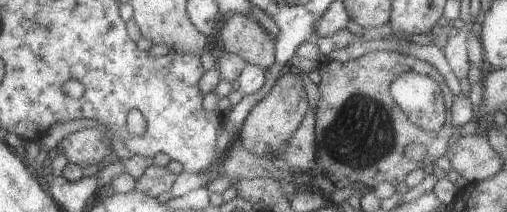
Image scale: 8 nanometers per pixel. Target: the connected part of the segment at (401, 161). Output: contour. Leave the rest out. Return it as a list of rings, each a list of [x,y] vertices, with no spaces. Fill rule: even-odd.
[[[367,51],[356,59],[344,62],[328,60],[321,66],[320,98],[316,108],[317,160],[319,169],[326,171],[326,176],[333,183],[347,178],[350,183],[359,182],[367,188],[375,188],[383,182],[397,186],[405,182],[413,170],[433,166],[449,152],[449,146],[457,135],[452,115],[449,116],[449,126],[443,128],[445,132],[423,130],[407,118],[406,112],[390,93],[395,79],[412,71],[445,85],[447,108],[451,112],[456,95],[447,86],[447,80],[433,64],[417,59],[413,53],[404,55],[398,51]],[[415,142],[425,144],[428,150],[428,154],[419,162],[405,154],[405,148]]]

